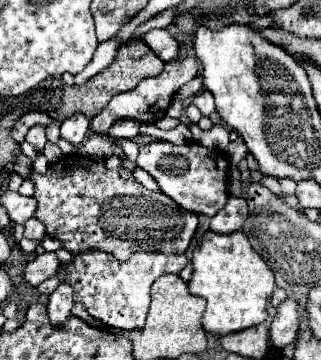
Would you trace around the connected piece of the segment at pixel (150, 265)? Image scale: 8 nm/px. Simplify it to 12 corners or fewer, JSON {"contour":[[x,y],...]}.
{"contour":[[81,252],[67,270],[73,300],[107,326],[141,330],[151,284],[185,254],[119,262]]}

